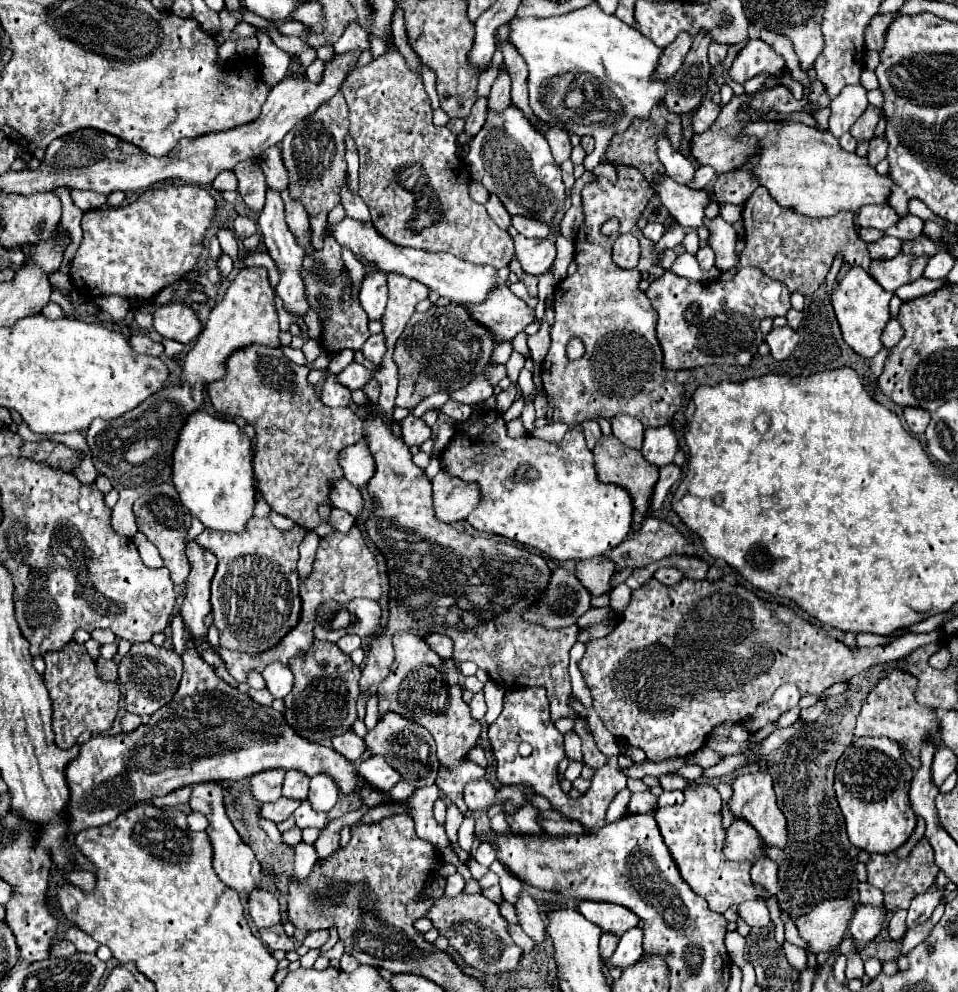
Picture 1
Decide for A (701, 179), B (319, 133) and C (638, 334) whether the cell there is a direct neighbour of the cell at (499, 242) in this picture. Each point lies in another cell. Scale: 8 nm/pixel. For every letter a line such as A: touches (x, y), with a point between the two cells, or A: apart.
A: apart
B: touches (348, 109)
C: apart

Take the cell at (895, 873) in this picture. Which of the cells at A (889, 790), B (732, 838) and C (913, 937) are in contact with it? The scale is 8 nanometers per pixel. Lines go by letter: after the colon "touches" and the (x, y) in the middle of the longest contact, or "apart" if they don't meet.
A: touches (882, 853)
B: apart
C: apart

